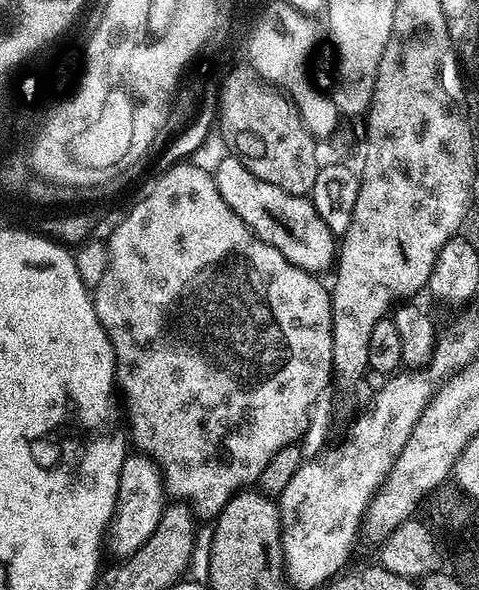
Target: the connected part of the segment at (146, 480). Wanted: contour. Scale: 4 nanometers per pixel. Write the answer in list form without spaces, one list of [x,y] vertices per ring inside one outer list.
[[[146,451],[128,452],[127,458],[121,463],[115,513],[109,522],[110,552],[112,549],[119,559],[132,557],[143,546],[145,539],[157,531],[157,523],[161,523],[161,515],[168,501],[169,494],[158,462]]]

